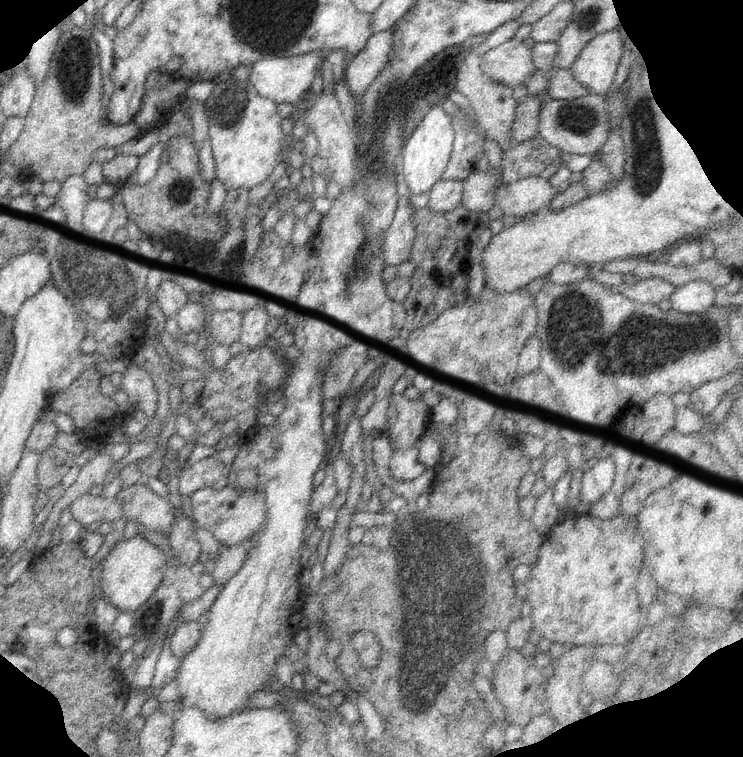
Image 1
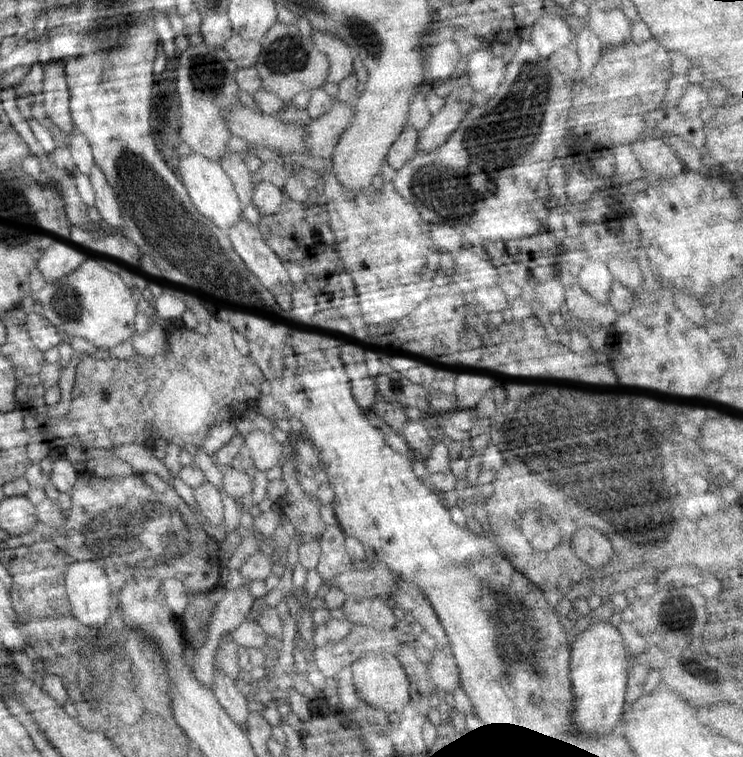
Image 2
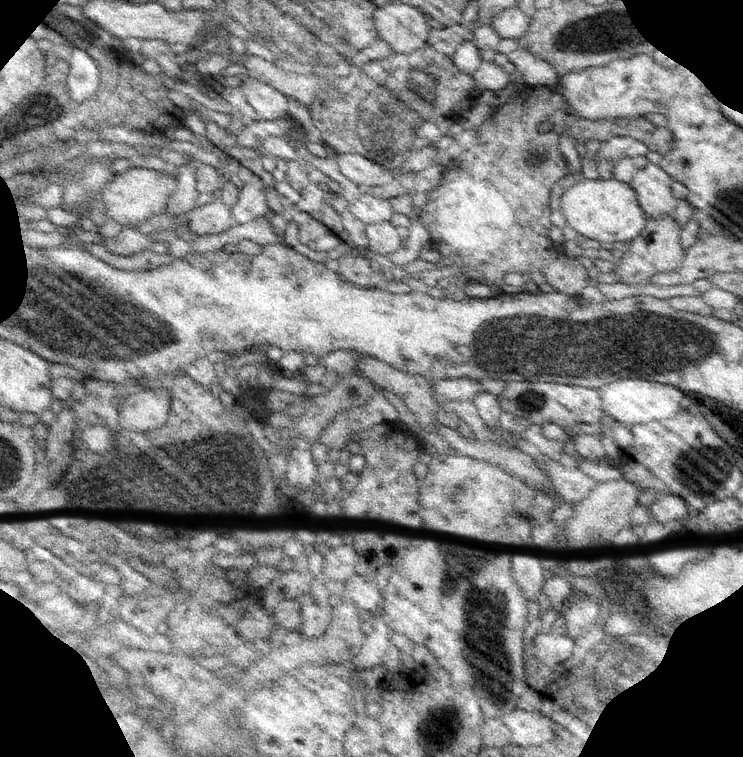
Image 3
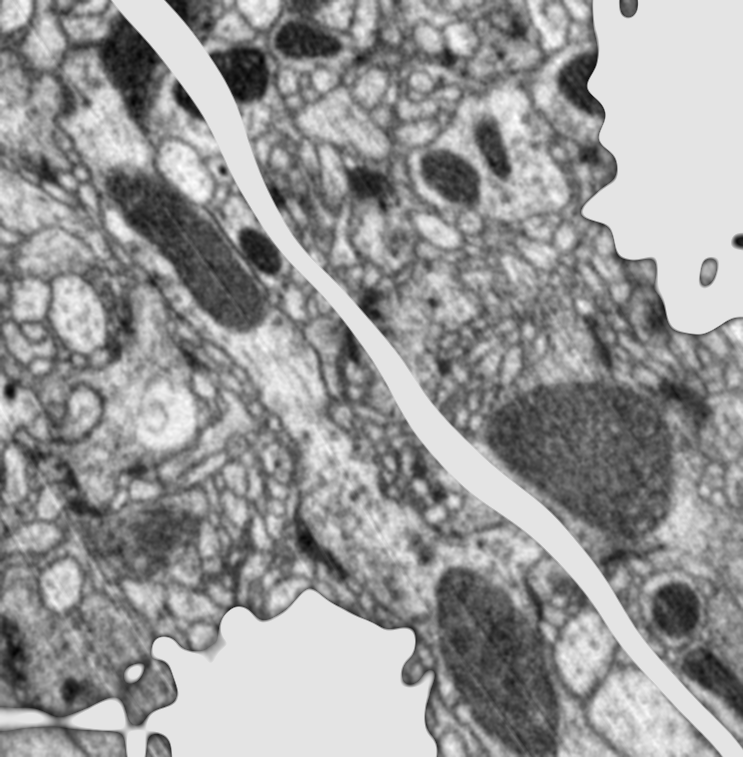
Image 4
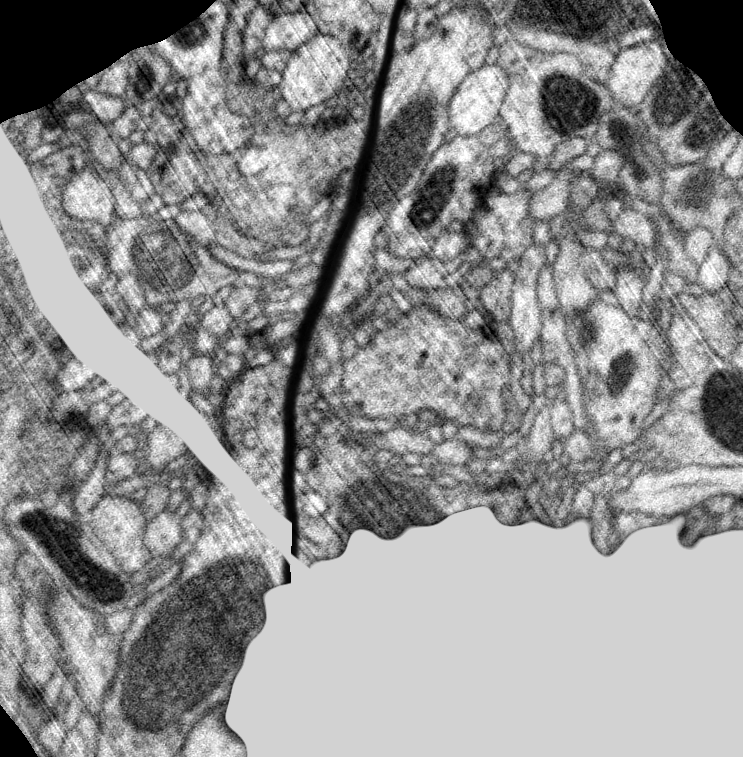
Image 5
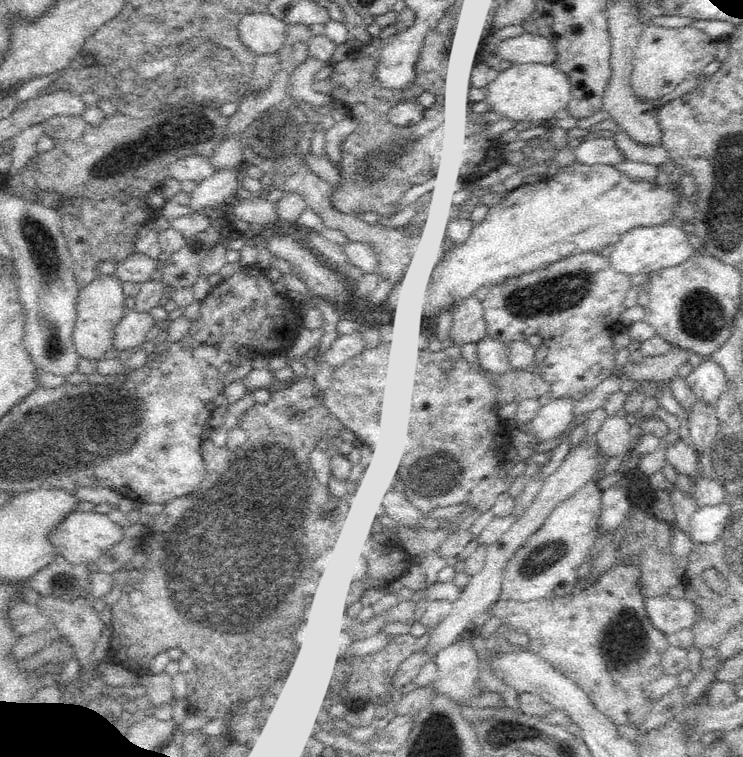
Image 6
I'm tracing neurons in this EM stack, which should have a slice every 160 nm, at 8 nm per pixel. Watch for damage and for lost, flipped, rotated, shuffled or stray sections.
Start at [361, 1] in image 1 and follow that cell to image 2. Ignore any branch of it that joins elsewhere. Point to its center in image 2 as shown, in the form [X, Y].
[54, 96]

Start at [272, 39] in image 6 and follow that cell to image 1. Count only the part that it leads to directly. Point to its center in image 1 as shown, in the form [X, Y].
[21, 276]

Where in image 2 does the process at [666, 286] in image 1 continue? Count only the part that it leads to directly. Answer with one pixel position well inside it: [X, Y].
[443, 124]

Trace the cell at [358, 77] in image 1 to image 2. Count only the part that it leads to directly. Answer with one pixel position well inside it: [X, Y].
[104, 200]

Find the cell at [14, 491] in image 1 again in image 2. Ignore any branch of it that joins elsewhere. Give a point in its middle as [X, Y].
[226, 693]

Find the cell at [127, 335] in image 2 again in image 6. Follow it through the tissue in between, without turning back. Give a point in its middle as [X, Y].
[532, 91]

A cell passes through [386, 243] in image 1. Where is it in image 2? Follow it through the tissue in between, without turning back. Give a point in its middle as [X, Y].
[257, 258]

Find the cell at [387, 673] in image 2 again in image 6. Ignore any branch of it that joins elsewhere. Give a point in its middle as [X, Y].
[99, 303]

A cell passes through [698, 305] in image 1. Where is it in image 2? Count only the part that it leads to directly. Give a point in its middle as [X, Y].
[486, 73]

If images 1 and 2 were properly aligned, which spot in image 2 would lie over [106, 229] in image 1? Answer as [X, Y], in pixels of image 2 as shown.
[84, 472]

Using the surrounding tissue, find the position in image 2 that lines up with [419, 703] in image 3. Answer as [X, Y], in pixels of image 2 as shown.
[590, 136]

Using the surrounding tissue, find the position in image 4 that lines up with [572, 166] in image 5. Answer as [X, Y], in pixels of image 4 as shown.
[302, 99]

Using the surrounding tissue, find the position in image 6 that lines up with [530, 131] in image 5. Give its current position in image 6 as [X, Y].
[657, 310]

